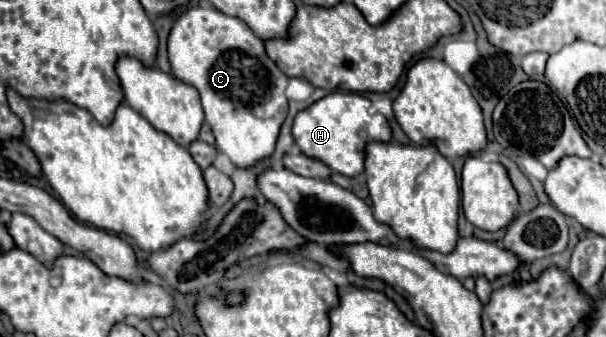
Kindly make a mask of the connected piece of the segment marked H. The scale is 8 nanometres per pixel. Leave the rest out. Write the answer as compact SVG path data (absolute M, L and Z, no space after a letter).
M331 92L295 116L293 138L305 156L327 164L333 172L357 176L363 172L365 146L373 140L389 142L391 128L383 114L371 112L369 98L355 92Z

